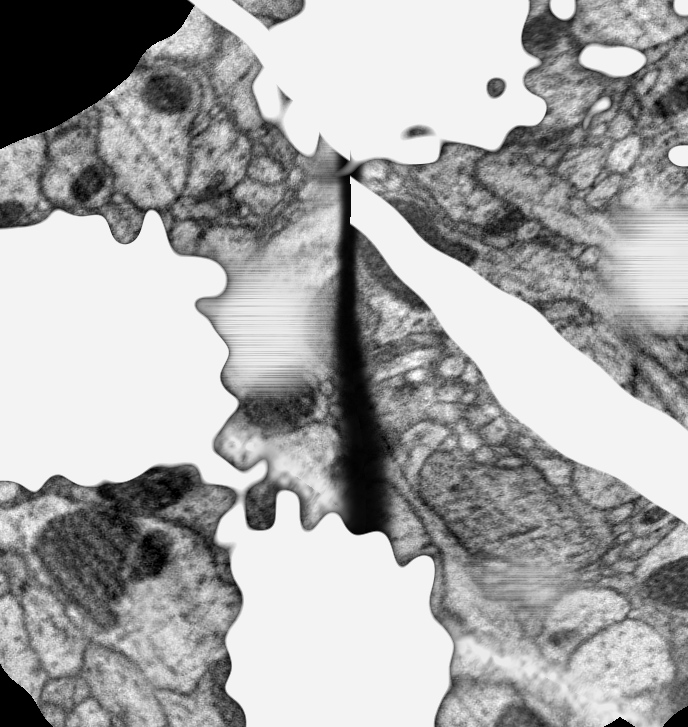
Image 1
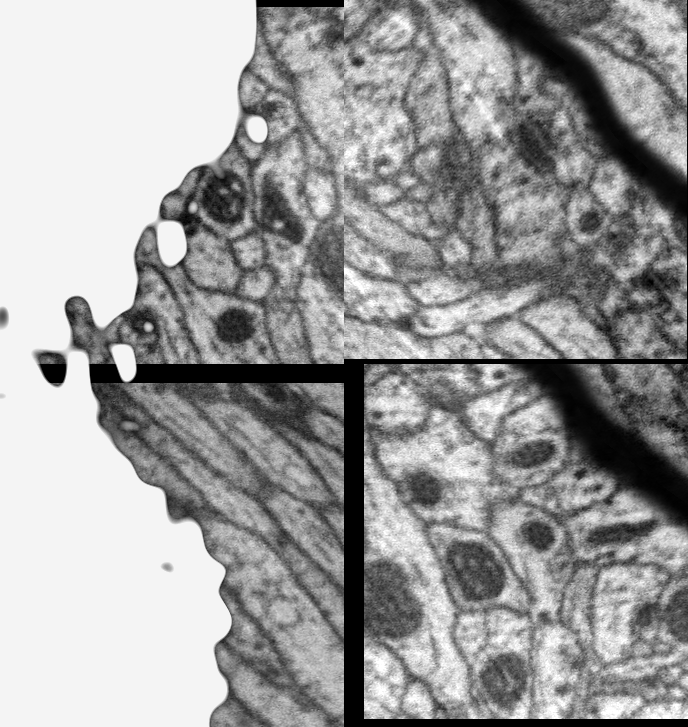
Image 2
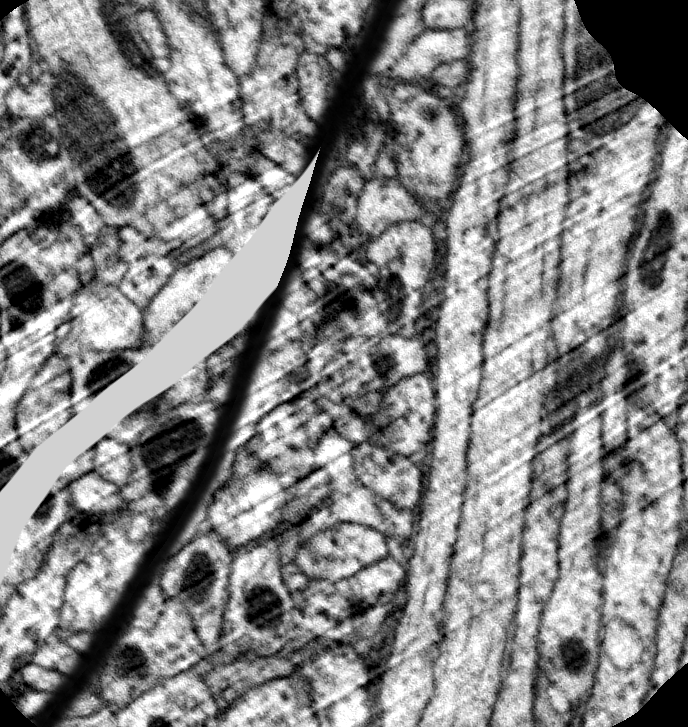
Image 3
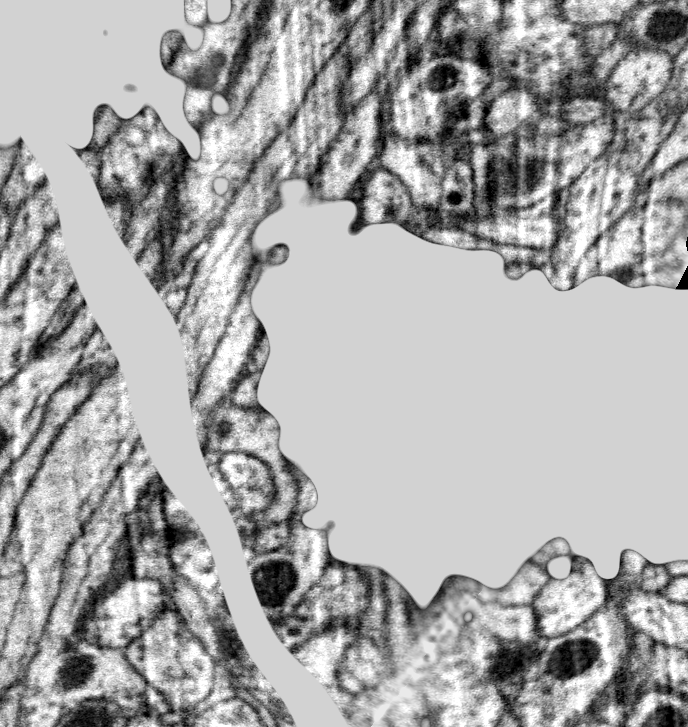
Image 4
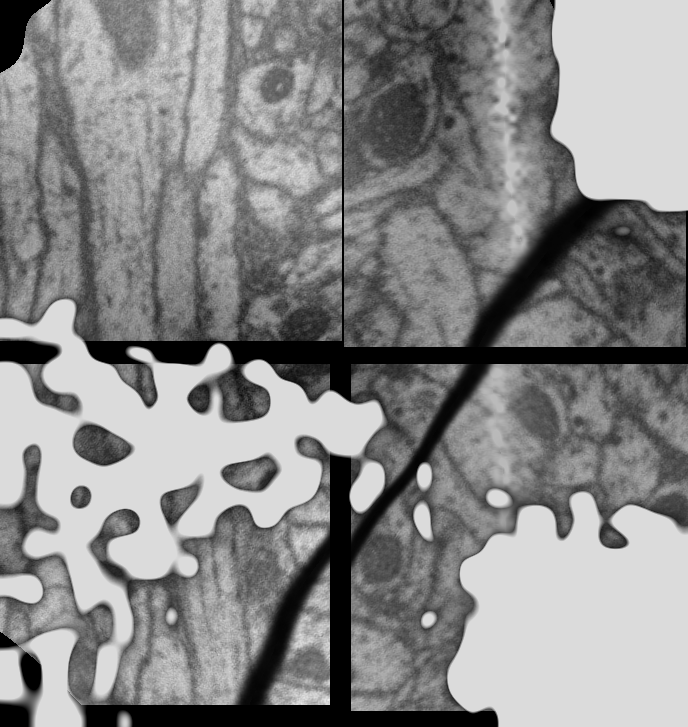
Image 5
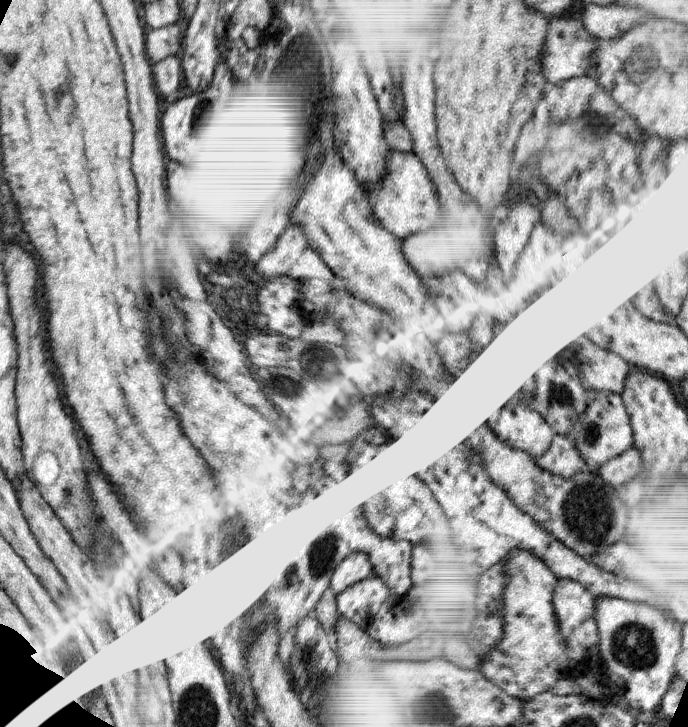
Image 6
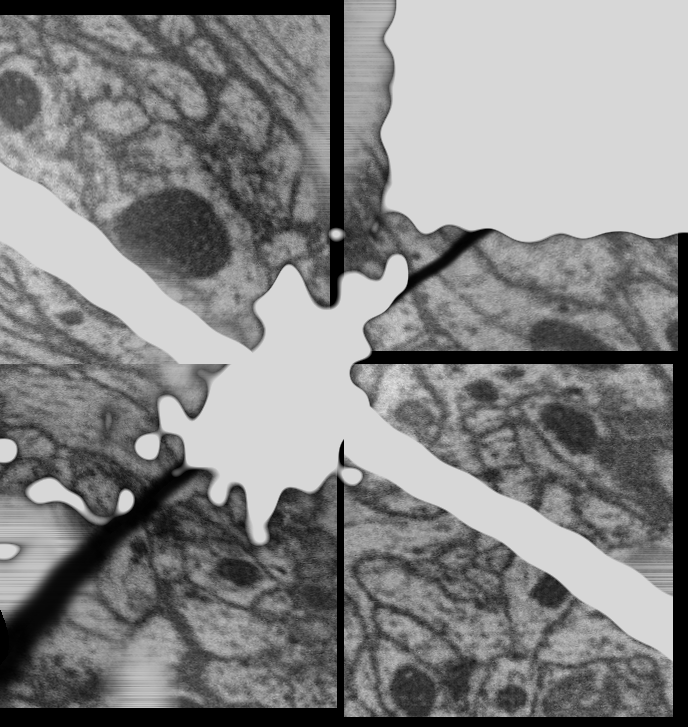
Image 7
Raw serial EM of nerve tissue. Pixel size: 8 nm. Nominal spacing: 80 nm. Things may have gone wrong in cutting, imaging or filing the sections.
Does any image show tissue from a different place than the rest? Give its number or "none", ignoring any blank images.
1

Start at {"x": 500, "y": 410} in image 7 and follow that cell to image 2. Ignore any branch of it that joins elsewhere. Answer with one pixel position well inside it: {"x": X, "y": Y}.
{"x": 531, "y": 451}

